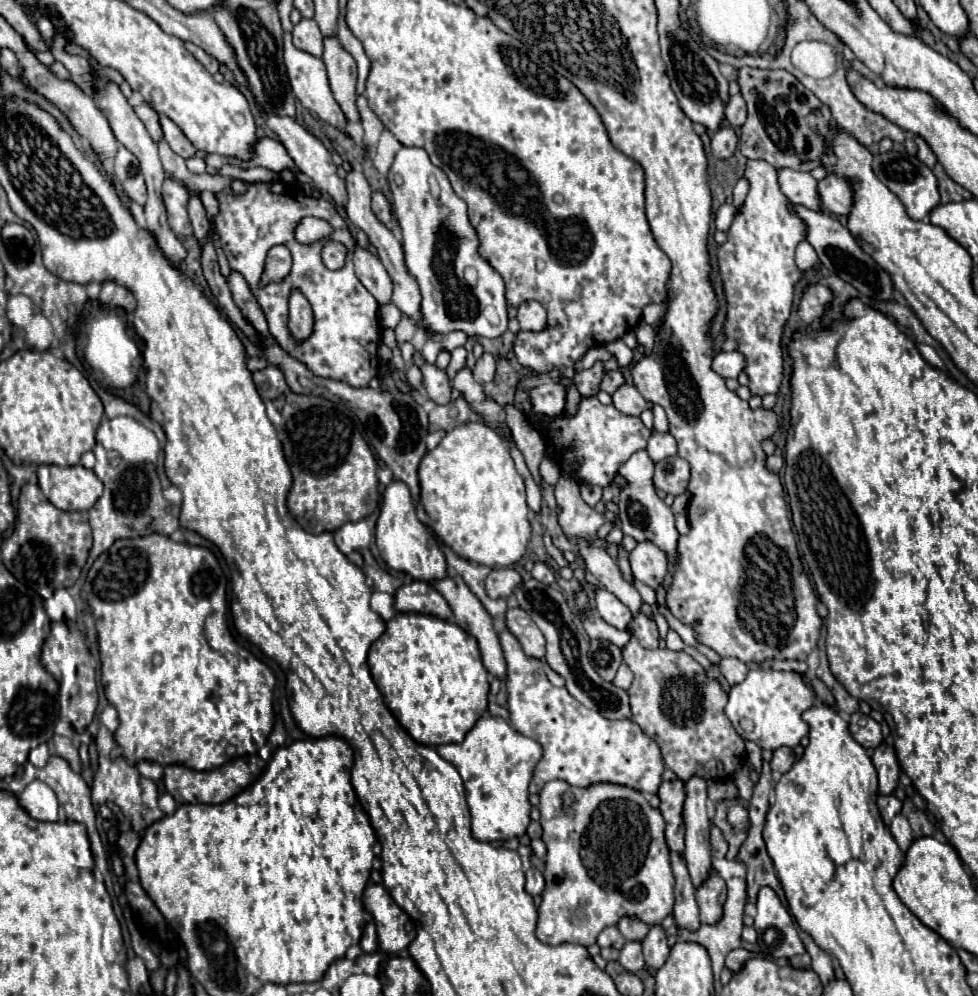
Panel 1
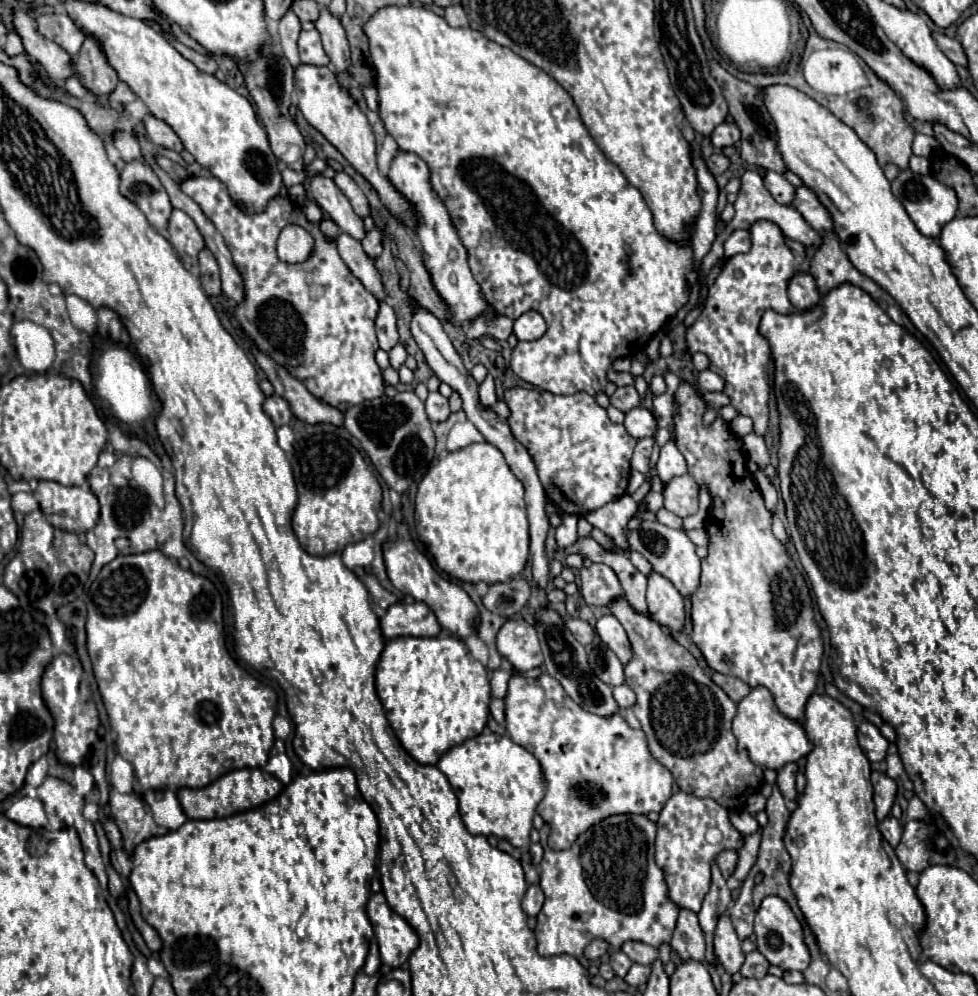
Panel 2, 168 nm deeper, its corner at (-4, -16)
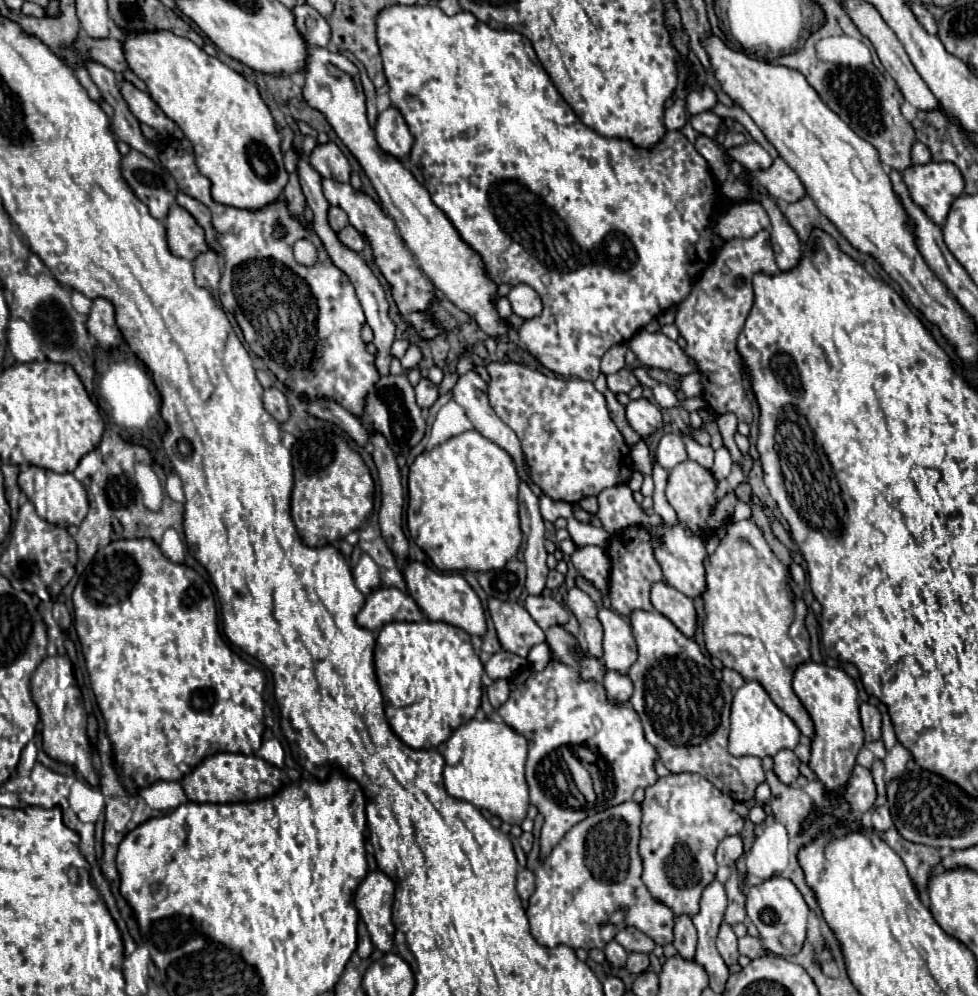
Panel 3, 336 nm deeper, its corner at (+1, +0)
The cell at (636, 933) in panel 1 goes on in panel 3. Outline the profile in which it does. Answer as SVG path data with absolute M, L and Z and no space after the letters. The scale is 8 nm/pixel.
M622 928L618 934L616 934L616 942L620 946L624 946L626 952L644 952L644 954L650 954L654 950L654 940L650 940L644 932L638 932L636 928Z

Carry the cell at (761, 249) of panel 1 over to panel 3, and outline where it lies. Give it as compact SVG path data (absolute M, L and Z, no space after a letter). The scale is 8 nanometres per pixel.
M762 230L752 238L734 238L724 242L716 260L694 284L690 296L680 304L674 320L680 336L686 340L684 352L694 360L700 376L706 378L702 380L704 402L716 416L732 412L746 424L750 424L754 416L744 386L742 360L736 354L736 340L754 302L752 276L760 270L778 274L774 252L770 248L770 232Z

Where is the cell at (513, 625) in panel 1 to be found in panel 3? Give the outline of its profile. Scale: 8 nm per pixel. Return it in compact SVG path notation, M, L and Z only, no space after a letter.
M490 598L488 610L504 650L526 658L532 646L546 640L544 630L534 624L532 616L520 604Z

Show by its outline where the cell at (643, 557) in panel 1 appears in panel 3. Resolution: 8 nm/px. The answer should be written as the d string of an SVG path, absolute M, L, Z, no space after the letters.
M658 582L658 584L654 584L650 598L652 598L652 606L656 612L664 614L684 636L688 636L688 638L694 636L694 632L696 632L696 608L688 596L682 596L682 592L678 592L676 588L670 588L666 582Z

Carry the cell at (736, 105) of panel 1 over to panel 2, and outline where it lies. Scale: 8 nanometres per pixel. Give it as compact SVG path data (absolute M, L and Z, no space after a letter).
M723 122L719 124L719 128L715 128L715 132L711 134L711 142L715 148L727 148L733 146L735 142L739 142L741 138L741 130L735 122Z

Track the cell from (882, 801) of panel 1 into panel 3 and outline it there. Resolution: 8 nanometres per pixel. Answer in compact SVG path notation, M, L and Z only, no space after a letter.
M880 806L872 812L872 826L876 832L886 832L892 826L892 816L886 806Z

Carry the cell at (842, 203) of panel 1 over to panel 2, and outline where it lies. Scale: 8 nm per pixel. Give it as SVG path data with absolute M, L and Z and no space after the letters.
M797 188L795 194L795 204L793 204L801 216L817 230L817 232L831 232L833 230L833 220L827 208L821 204L821 200L811 192L809 188Z

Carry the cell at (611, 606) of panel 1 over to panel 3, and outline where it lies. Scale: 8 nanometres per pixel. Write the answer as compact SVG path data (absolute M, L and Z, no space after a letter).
M602 608L598 612L598 618L604 626L602 660L608 670L626 674L638 658L638 648L632 636L632 626L618 612L608 610L608 608Z

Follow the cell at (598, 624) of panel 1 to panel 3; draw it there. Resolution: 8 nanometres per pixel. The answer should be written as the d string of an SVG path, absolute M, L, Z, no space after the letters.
M528 596L524 602L524 608L528 610L528 614L534 618L534 622L542 630L548 630L554 624L566 624L568 622L566 608L562 604L558 604L554 598Z

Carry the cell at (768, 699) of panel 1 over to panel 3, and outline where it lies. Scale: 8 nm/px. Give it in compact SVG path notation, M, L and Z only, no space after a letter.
M746 682L740 690L734 692L734 702L732 702L732 716L730 716L730 754L732 756L774 756L776 752L790 748L794 750L796 744L800 742L800 730L796 724L770 700L766 690L758 682Z

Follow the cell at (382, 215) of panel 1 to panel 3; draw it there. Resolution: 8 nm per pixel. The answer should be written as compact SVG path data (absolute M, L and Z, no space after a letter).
M354 226L342 228L340 232L336 232L336 236L338 236L338 240L340 240L346 248L350 248L350 250L354 250L354 252L360 252L360 250L366 246L364 236L362 236Z

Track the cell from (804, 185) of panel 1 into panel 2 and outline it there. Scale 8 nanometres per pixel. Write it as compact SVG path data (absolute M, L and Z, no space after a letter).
M767 172L763 182L765 182L765 188L771 192L771 196L775 198L775 202L785 204L785 206L793 204L793 200L795 200L795 186L783 174Z

